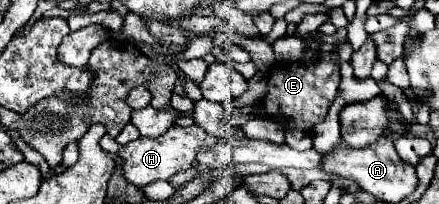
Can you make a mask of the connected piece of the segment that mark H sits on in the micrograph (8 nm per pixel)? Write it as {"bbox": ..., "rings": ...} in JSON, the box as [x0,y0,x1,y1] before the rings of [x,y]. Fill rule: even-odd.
{"bbox":[100,126,218,188],"rings":[[[172,126],[168,132],[164,132],[158,138],[138,138],[126,146],[118,146],[118,142],[114,138],[110,138],[108,134],[100,140],[102,148],[110,154],[118,154],[124,160],[124,178],[134,184],[144,188],[146,184],[154,182],[154,180],[168,180],[170,176],[182,172],[182,170],[190,170],[196,166],[196,152],[202,146],[212,146],[214,142],[218,142],[216,136],[210,136],[208,132],[202,132],[202,128],[188,126]]]}

